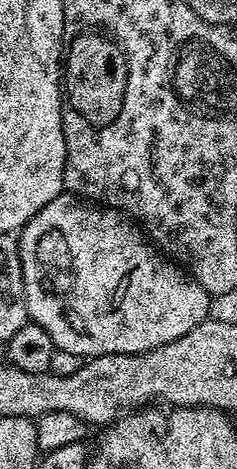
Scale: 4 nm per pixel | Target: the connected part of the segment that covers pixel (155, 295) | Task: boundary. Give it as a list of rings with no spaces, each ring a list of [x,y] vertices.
[[[64,193],[53,197],[45,209],[41,209],[18,232],[17,242],[21,257],[21,273],[25,285],[25,305],[30,322],[41,325],[49,337],[53,337],[53,345],[57,351],[73,353],[80,357],[94,357],[97,355],[116,355],[117,353],[141,353],[149,349],[157,349],[161,345],[169,345],[169,341],[177,341],[177,337],[185,337],[189,329],[201,325],[203,320],[212,314],[212,296],[182,267],[176,265],[170,258],[164,257],[148,240],[144,232],[122,211],[106,205],[92,205],[80,196]]]

